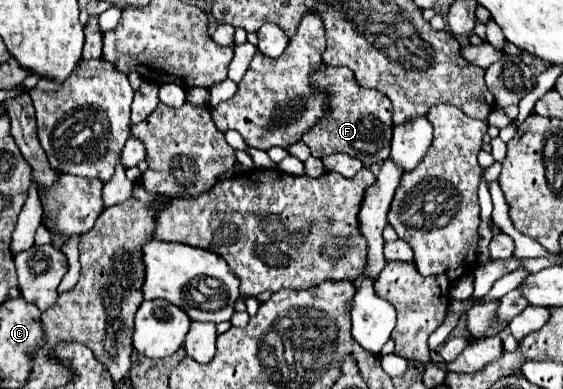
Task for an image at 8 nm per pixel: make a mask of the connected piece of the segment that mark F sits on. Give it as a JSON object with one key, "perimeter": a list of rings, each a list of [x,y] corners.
{"perimeter":[[[323,66],[313,80],[331,94],[331,102],[329,116],[325,116],[315,128],[311,128],[311,132],[307,132],[307,136],[303,136],[303,142],[311,148],[311,154],[317,158],[325,158],[343,152],[359,158],[365,166],[385,162],[389,158],[389,144],[393,132],[391,100],[375,88],[359,86],[355,74],[345,66]]]}

